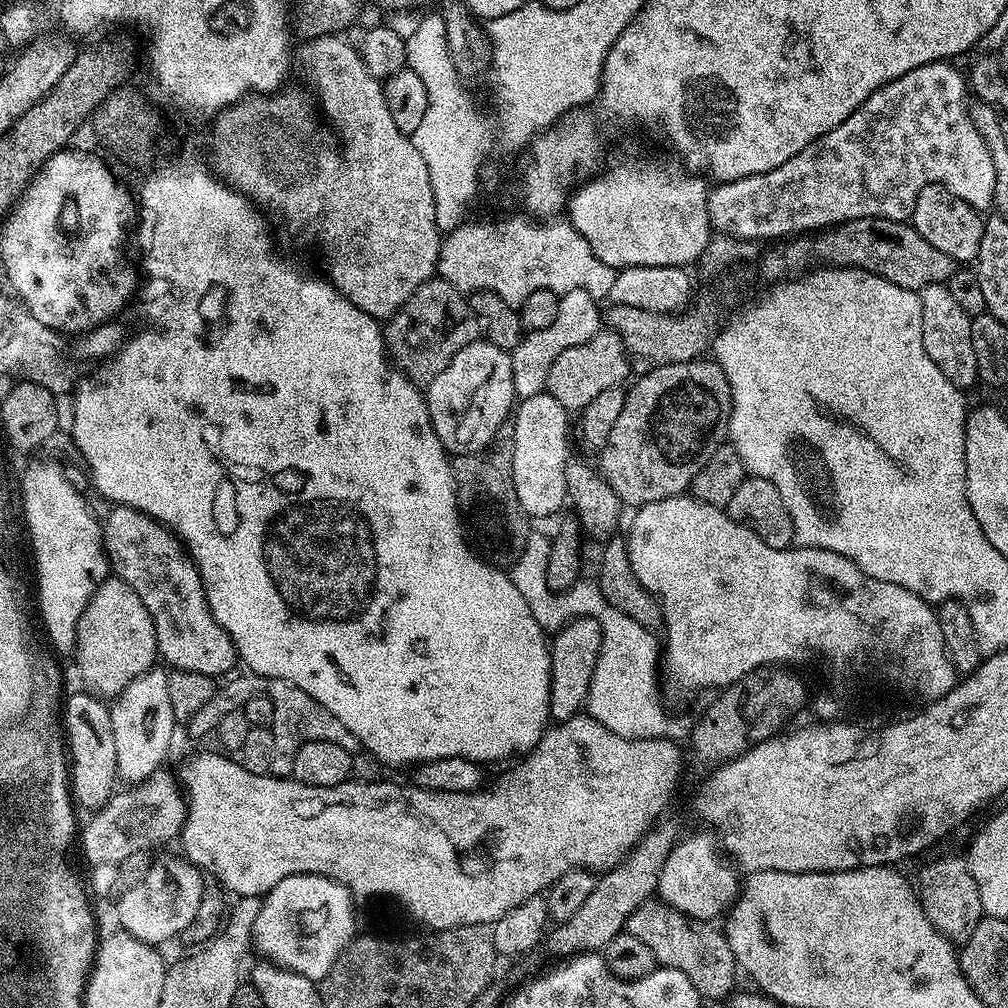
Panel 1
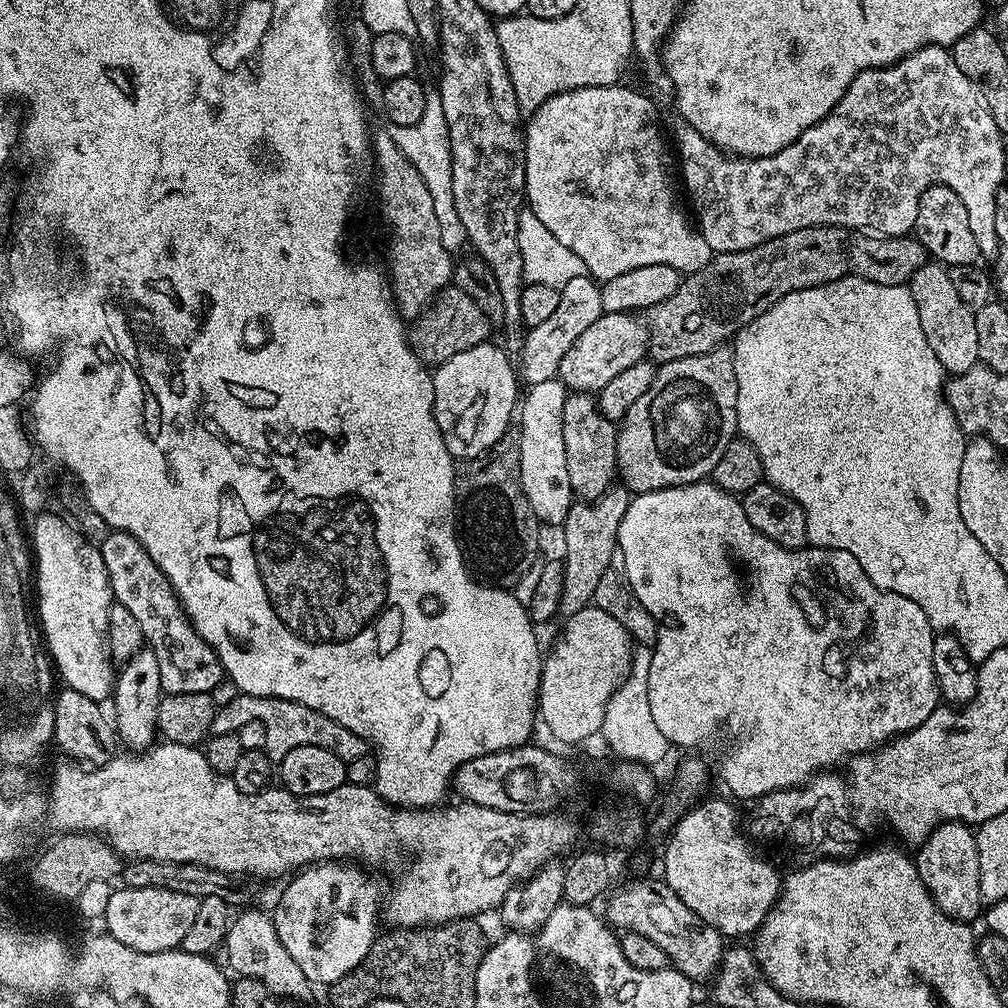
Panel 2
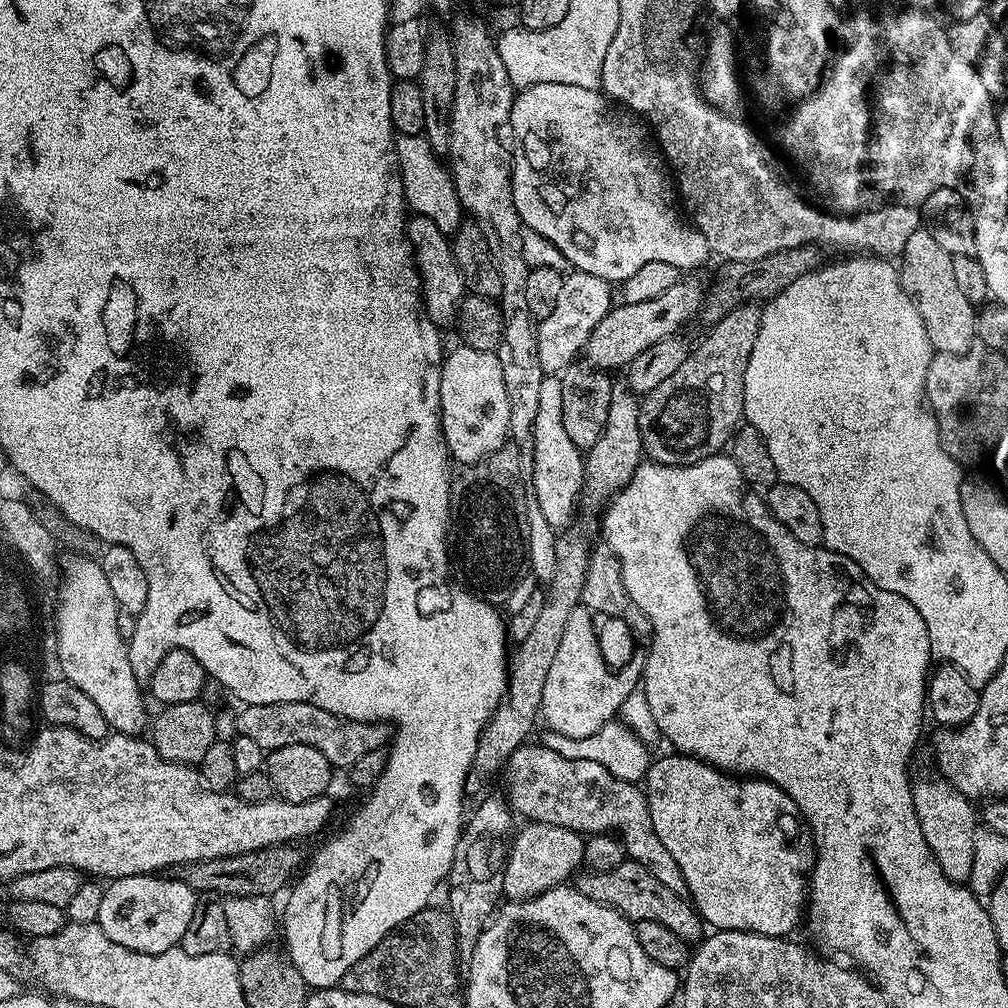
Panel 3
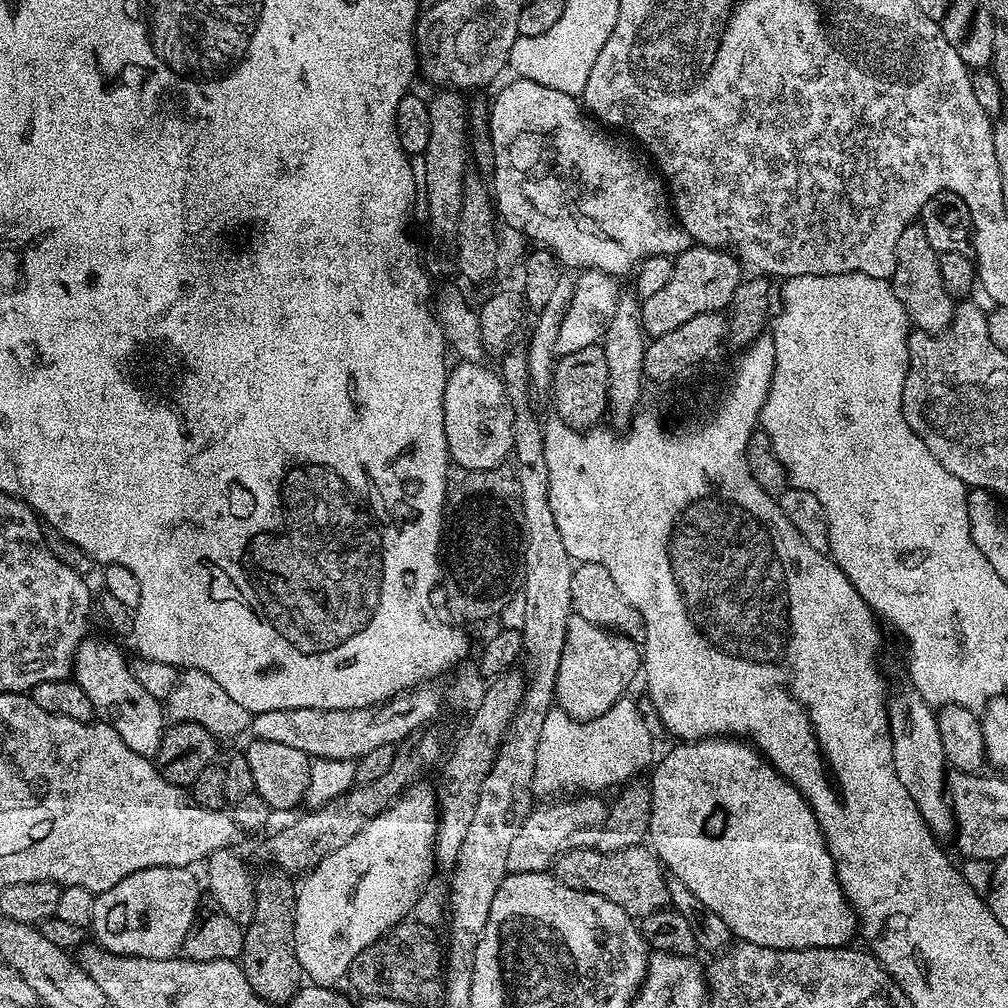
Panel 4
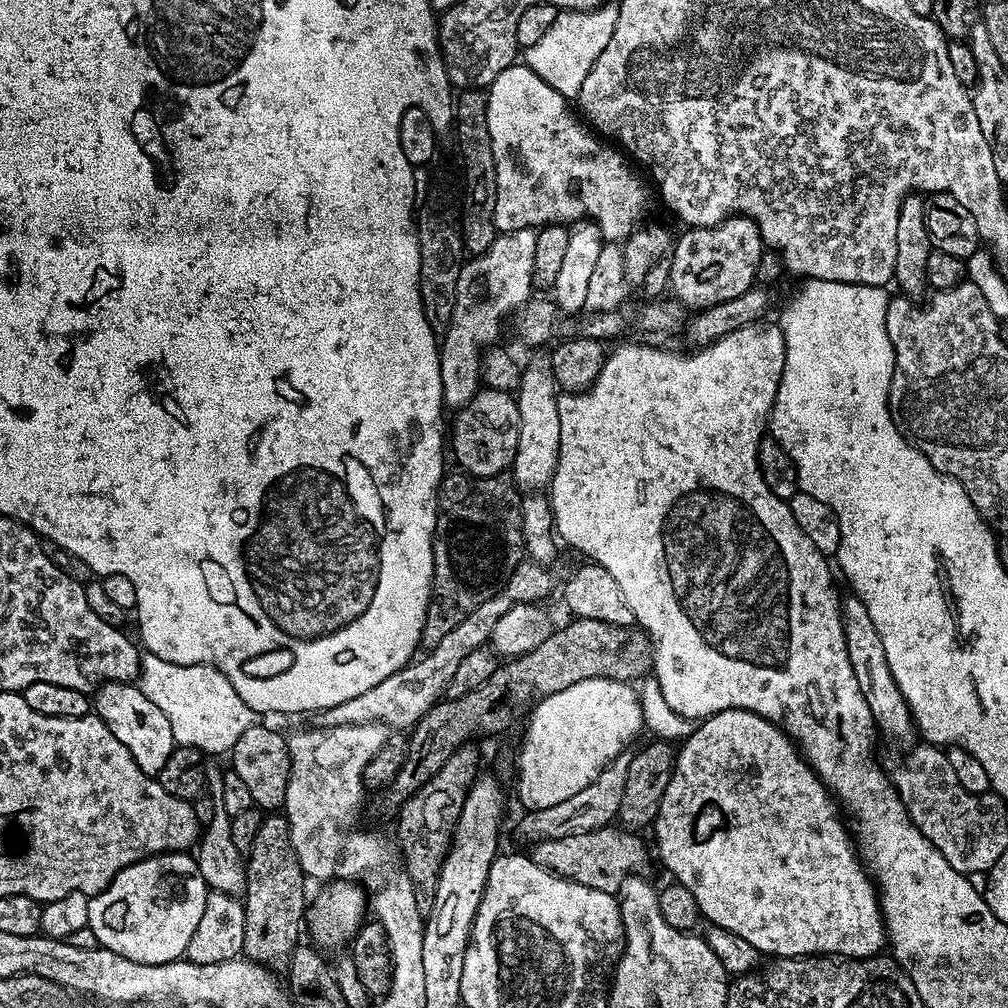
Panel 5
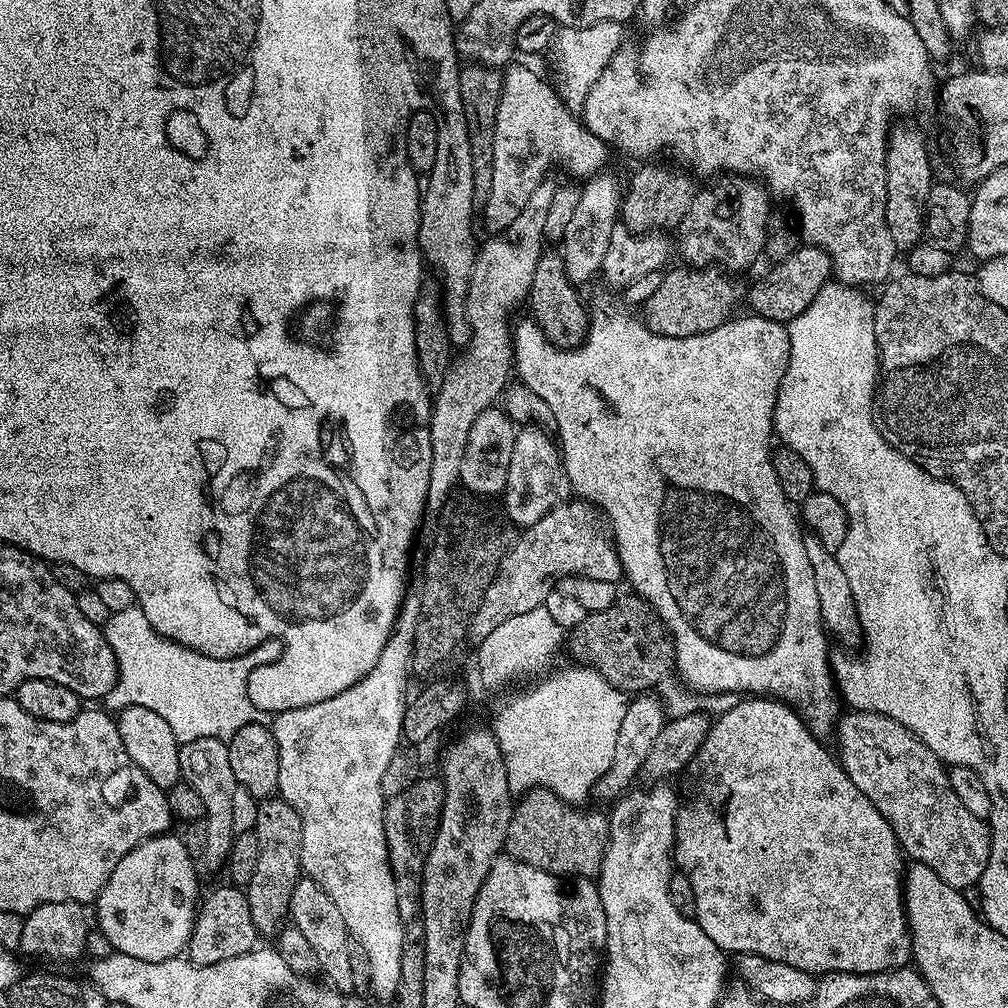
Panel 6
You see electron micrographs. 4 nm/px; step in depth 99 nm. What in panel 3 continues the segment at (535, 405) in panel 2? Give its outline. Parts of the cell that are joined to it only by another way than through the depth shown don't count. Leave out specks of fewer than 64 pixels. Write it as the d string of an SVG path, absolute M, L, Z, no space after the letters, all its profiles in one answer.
M561 427L556 432L537 430L534 434L534 462L530 473L530 492L536 497L538 510L557 530L564 530L576 512L582 496L582 452L570 442L570 434Z

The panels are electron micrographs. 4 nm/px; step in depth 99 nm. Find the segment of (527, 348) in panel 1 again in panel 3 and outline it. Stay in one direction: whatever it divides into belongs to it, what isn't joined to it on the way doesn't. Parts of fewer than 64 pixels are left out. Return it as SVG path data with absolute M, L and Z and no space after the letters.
M569 271L562 282L562 290L558 302L554 305L554 311L550 313L550 318L539 321L536 329L538 362L542 362L545 374L563 373L564 369L574 363L583 353L594 326L598 326L598 322L606 318L612 307L614 288L611 283L582 271Z

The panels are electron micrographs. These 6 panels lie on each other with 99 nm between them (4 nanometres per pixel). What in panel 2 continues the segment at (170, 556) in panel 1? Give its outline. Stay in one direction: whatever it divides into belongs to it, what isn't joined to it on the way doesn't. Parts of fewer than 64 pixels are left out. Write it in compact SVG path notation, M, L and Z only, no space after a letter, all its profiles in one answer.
M112 530L109 537L98 547L102 562L106 562L113 601L134 614L138 626L142 626L145 641L150 642L159 691L161 688L161 693L169 696L215 693L216 687L226 680L222 662L184 613L184 607L180 605L180 599L176 597L172 584L166 574L162 574L154 558L129 532Z

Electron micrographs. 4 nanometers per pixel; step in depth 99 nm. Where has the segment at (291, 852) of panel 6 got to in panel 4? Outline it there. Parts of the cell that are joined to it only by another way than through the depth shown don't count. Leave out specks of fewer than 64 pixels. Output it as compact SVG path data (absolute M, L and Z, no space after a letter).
M268 870L261 880L255 881L256 909L254 918L244 928L244 945L239 965L246 974L246 982L269 1005L287 1005L302 987L302 973L294 946L294 914L296 913L297 885L293 877L279 871Z

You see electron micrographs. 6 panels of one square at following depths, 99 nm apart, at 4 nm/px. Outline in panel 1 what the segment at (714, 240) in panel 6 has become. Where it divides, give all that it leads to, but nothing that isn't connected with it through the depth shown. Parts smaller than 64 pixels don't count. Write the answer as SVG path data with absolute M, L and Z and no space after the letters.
M601 330L590 338L590 342L582 342L582 346L570 346L570 350L562 350L558 358L554 358L554 366L550 366L547 391L572 414L579 413L602 390L621 387L624 379L630 376L630 357L624 350L624 340L617 332Z

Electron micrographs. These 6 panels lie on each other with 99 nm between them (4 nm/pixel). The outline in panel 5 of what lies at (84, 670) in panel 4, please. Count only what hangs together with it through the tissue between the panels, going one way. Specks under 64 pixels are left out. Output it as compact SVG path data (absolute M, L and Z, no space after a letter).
M109 682L101 684L94 693L94 712L102 722L130 750L134 762L147 776L156 778L166 766L173 748L177 747L177 742L170 730L170 721L166 719L166 714L142 694L142 690L132 682Z

